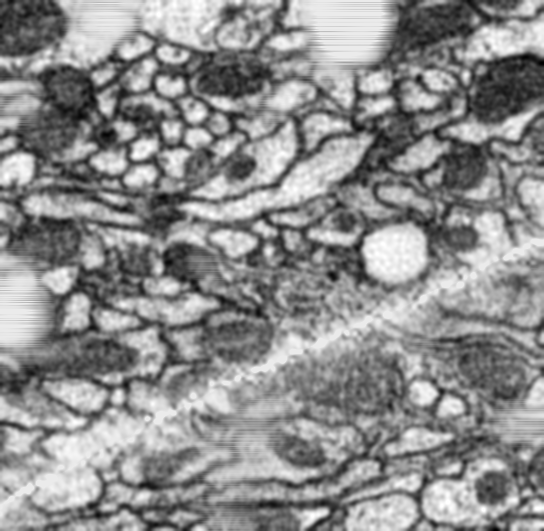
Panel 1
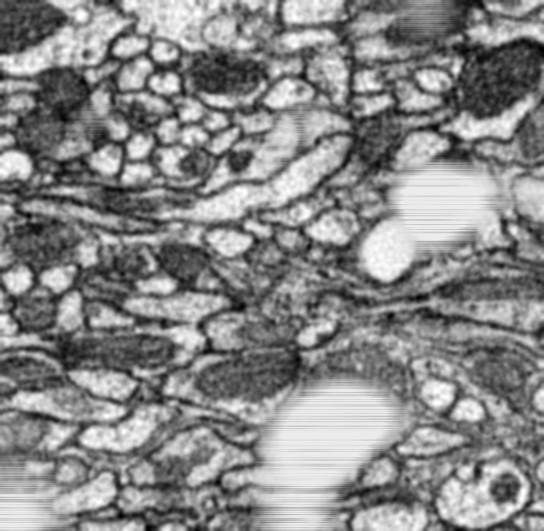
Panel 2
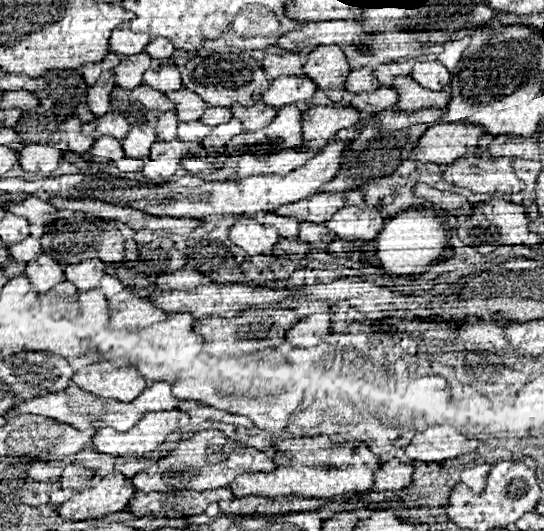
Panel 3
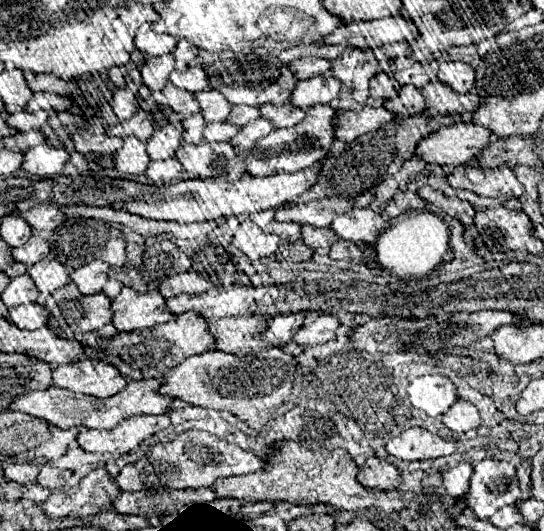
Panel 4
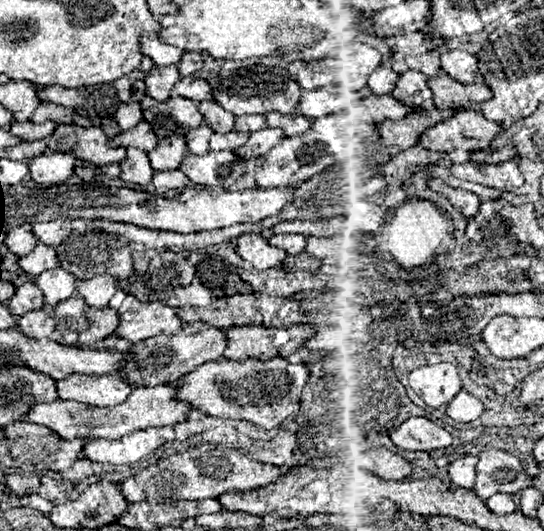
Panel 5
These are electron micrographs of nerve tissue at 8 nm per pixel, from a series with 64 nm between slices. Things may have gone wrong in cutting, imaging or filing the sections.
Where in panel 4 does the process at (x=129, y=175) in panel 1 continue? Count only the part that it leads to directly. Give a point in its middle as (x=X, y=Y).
(x=164, y=172)

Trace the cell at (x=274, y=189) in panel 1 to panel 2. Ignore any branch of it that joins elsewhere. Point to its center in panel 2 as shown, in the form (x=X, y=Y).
(x=299, y=179)

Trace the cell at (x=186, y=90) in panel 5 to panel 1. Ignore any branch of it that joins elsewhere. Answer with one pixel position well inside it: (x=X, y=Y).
(x=171, y=86)

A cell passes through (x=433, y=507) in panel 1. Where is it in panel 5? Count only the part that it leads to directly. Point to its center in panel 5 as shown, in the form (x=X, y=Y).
(x=498, y=471)

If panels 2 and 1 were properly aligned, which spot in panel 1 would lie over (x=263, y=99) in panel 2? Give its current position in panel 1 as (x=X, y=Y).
(x=272, y=100)

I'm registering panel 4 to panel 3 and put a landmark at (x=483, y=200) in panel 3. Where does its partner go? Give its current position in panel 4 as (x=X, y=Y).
(x=482, y=203)

